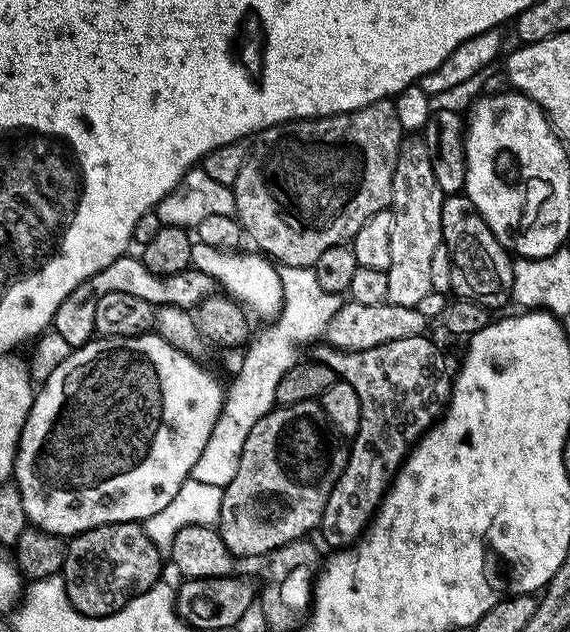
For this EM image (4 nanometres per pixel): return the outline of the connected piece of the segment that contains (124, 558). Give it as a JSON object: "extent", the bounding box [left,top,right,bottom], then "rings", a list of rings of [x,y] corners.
{"extent":[61,522,163,616],"rings":[[[139,522],[102,524],[80,532],[78,536],[70,537],[67,540],[67,553],[61,573],[69,602],[86,616],[108,616],[121,610],[133,597],[160,583],[159,571],[163,568],[163,560],[159,556],[162,556],[161,549],[149,538],[146,527]]]}

